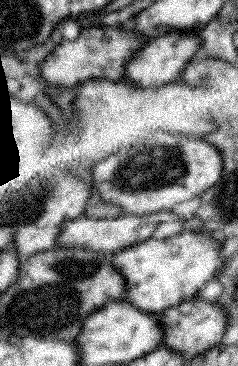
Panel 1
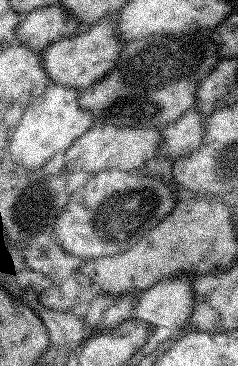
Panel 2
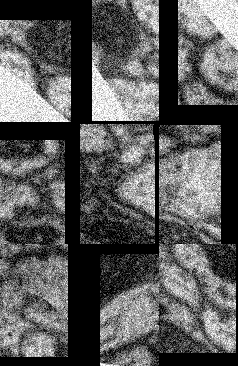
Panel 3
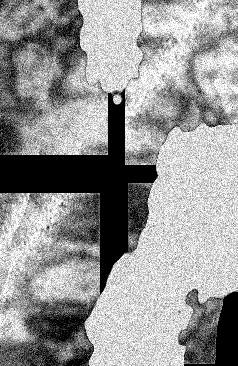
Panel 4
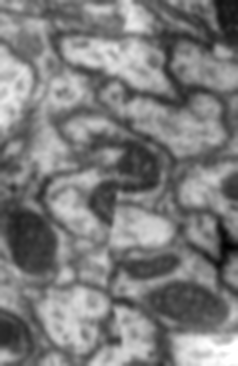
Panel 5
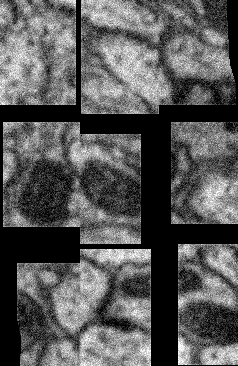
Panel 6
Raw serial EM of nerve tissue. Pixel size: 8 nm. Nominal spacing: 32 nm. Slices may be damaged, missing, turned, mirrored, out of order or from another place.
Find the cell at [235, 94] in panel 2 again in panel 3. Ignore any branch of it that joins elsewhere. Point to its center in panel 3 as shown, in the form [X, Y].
[226, 331]

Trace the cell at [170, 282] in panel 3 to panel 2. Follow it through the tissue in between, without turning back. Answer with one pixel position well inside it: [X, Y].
[185, 135]

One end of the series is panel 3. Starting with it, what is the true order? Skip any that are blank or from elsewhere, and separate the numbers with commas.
3, 1, 2, 4, 5, 6

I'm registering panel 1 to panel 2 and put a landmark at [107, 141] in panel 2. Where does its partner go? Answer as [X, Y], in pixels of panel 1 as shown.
[99, 236]

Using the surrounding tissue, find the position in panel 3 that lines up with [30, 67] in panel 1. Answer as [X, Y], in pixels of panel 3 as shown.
[131, 141]

